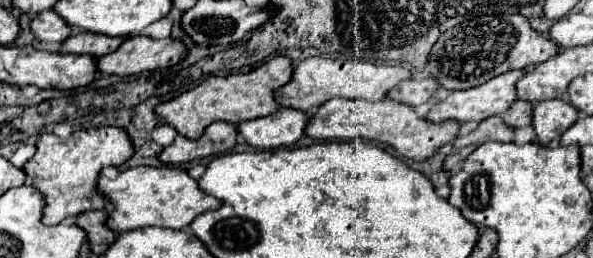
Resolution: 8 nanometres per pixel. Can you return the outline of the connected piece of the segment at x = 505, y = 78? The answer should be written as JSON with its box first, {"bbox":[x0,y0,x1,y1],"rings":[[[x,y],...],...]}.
{"bbox":[426,69,524,123],"rings":[[[514,69],[514,71],[508,71],[508,73],[502,73],[494,79],[490,79],[488,83],[484,85],[478,85],[478,87],[472,87],[472,89],[464,89],[464,91],[454,91],[448,99],[436,103],[430,113],[426,115],[426,119],[430,121],[444,121],[444,119],[456,119],[456,121],[462,121],[462,123],[468,123],[468,121],[482,121],[486,117],[492,117],[492,115],[498,115],[502,111],[506,111],[514,101],[514,85],[518,81],[518,77],[522,77],[524,69]]]}

